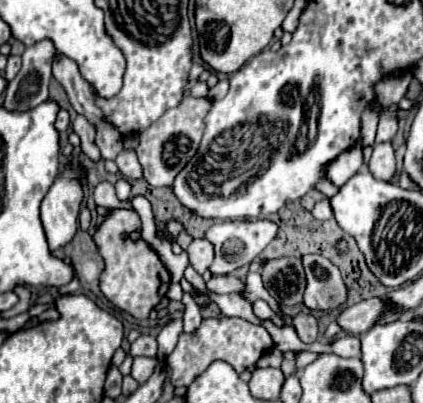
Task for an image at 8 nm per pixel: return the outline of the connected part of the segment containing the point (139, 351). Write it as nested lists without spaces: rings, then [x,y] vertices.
[[[142,334],[138,340],[134,340],[130,344],[130,356],[150,356],[150,358],[154,358],[156,350],[158,350],[156,338],[148,336],[148,334]]]

